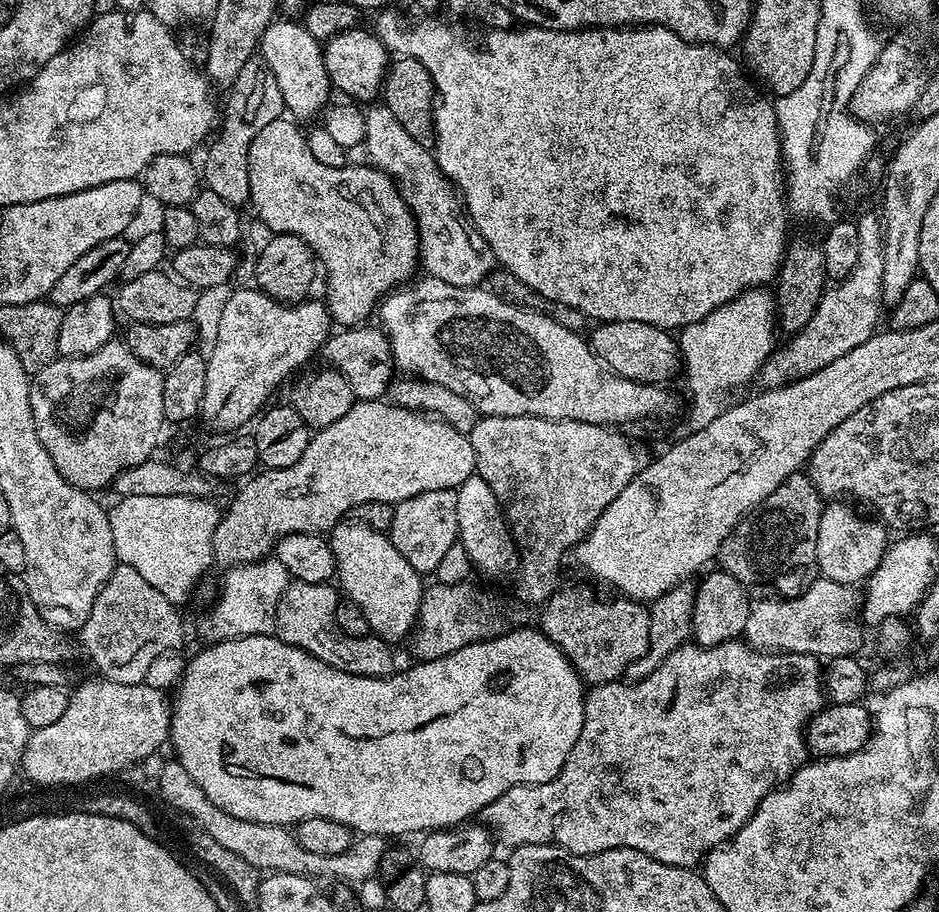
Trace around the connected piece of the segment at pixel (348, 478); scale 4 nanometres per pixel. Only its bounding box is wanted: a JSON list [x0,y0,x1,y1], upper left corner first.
[213,398,462,566]

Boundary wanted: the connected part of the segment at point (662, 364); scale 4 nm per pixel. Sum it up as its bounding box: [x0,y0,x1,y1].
[590,320,682,385]

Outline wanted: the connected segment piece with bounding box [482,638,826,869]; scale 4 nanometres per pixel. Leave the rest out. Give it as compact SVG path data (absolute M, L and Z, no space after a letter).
M737 638L727 640L718 646L710 646L703 648L695 642L685 642L679 648L673 650L668 657L658 666L658 670L654 670L649 676L642 677L641 680L635 682L613 682L610 684L594 684L587 689L584 698L584 721L582 722L582 732L578 734L578 742L574 742L574 750L570 750L570 754L566 758L566 762L562 766L560 773L550 782L545 784L523 784L522 786L514 786L510 790L506 790L506 794L502 794L498 798L494 798L494 802L490 806L486 806L482 813L482 820L485 825L494 833L495 839L500 840L507 846L519 846L521 844L555 844L558 848L565 848L567 852L573 852L579 856L589 856L595 852L602 850L614 850L615 848L629 848L630 850L638 850L642 854L646 854L650 858L654 858L658 862L666 862L670 866L678 866L679 868L695 869L697 865L703 861L711 848L716 848L720 844L735 836L739 828L754 814L754 810L762 802L762 798L766 798L766 794L770 794L773 788L783 785L793 774L806 763L806 729L809 720L811 720L815 712L819 712L826 704L826 689L824 686L824 677L822 675L822 664L819 659L805 652L761 652L752 647L751 644L743 639Z

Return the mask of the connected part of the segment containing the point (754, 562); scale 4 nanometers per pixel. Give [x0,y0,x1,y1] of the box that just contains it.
[718,471,822,597]

